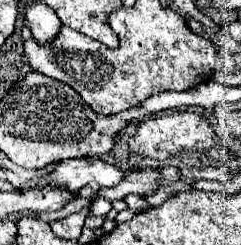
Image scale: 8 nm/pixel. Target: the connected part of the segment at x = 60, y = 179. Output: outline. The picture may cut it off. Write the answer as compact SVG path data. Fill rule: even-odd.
M74 158L62 160L56 164L54 172L48 176L48 184L66 184L74 194L90 182L96 182L100 188L110 188L120 184L126 174L100 158Z

